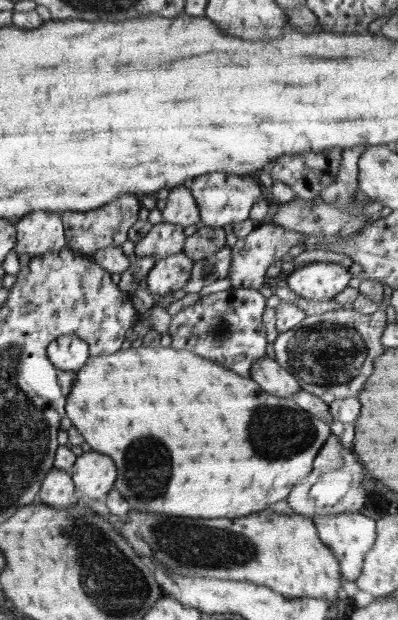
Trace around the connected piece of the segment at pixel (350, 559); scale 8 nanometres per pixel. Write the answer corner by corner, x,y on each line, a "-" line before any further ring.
359,512
339,515
314,515
312,522
316,525
318,537
333,552
340,567
342,582
354,582
362,572
364,555
372,548
376,540
376,520

